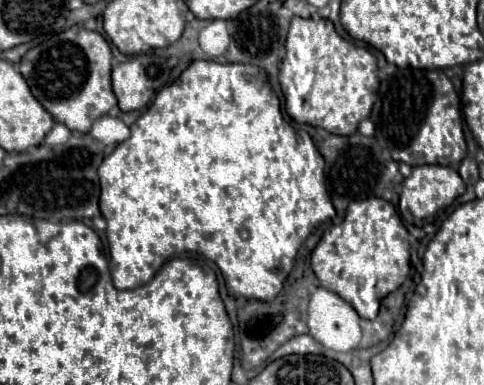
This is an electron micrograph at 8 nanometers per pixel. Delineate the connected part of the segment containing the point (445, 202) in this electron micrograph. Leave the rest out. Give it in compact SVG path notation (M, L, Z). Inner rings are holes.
M420 165L412 169L412 175L404 179L402 183L402 195L400 195L400 215L404 221L420 225L422 221L430 219L436 211L446 209L454 203L456 197L460 197L466 191L466 185L462 177L452 167L442 165Z

